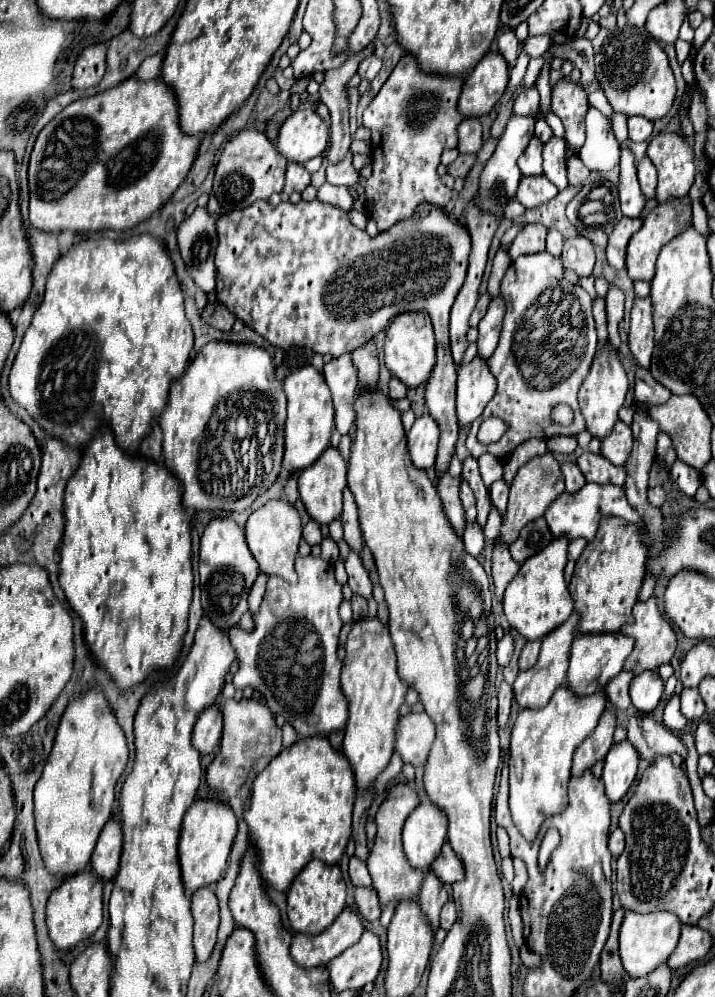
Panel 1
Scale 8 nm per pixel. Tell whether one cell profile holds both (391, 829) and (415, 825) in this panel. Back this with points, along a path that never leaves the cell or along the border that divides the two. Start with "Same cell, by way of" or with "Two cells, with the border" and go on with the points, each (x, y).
Two cells, with the border (420, 793), (419, 806), (405, 821), (402, 842), (409, 863), (418, 870), (427, 871)

